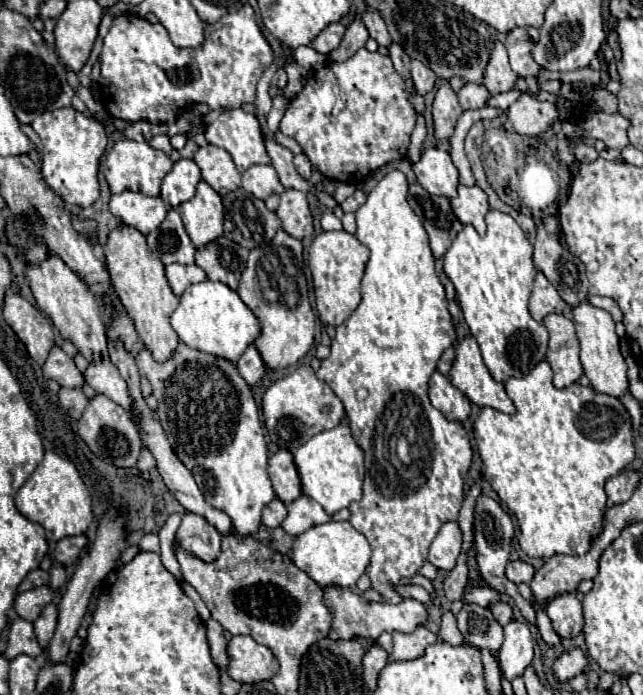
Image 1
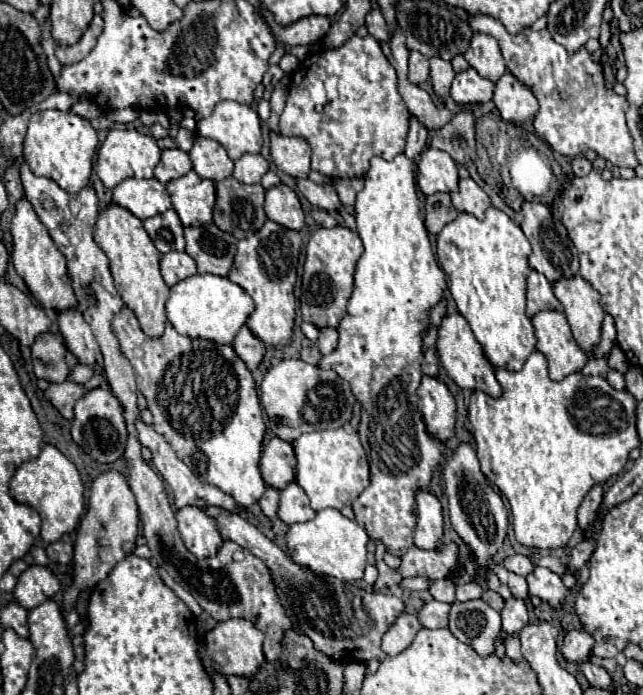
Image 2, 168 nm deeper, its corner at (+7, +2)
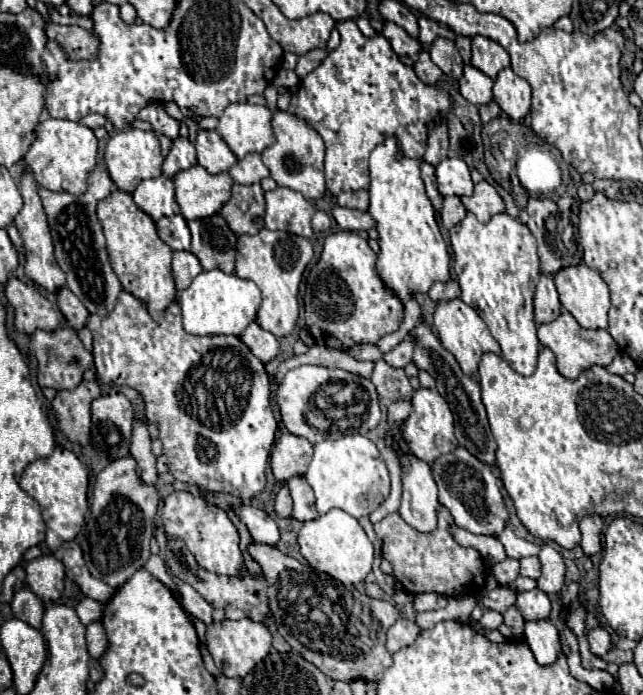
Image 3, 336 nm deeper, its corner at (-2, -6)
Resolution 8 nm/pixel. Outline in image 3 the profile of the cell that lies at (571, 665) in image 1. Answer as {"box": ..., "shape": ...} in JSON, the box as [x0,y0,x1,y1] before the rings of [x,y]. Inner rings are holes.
{"box":[587,625,613,657],"shape":[[[601,625],[595,627],[595,629],[591,629],[591,631],[587,633],[587,639],[589,639],[591,651],[593,651],[597,657],[605,657],[605,655],[609,653],[609,649],[613,647],[609,631],[607,631],[605,627],[601,627]]]}

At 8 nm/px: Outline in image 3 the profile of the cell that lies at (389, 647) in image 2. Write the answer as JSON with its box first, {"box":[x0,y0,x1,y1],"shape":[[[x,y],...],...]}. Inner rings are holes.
{"box":[387,619,421,653],"shape":[[[397,619],[397,623],[387,633],[387,649],[391,653],[395,653],[395,651],[411,645],[417,639],[419,633],[421,633],[421,629],[417,627],[415,621],[411,621],[411,619]]]}

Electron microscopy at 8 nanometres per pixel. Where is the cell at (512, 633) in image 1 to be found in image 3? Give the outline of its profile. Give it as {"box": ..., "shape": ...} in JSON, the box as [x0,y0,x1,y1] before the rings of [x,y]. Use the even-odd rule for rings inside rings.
{"box":[517,589,551,619],"shape":[[[541,589],[523,591],[517,597],[517,607],[525,619],[543,619],[551,613],[551,601],[549,595]]]}

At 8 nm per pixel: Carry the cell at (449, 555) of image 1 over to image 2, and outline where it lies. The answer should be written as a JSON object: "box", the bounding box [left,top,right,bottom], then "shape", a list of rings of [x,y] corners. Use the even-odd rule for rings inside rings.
{"box":[414,491,444,549],"shape":[[[418,491],[418,525],[414,531],[414,545],[418,549],[438,549],[444,539],[444,515],[436,495]]]}

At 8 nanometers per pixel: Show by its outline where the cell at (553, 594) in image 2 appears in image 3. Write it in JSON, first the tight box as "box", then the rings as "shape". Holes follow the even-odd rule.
{"box":[537,543,565,595],"shape":[[[543,543],[541,551],[539,551],[539,561],[541,561],[541,577],[537,579],[537,587],[549,595],[559,593],[565,587],[565,583],[563,583],[563,577],[565,577],[563,557],[551,545]]]}

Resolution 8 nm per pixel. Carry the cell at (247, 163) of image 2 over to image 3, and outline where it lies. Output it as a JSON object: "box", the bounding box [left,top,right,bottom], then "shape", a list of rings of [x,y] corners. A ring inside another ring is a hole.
{"box":[229,153,269,185],"shape":[[[249,153],[245,159],[239,159],[231,169],[229,175],[241,185],[259,183],[263,177],[269,177],[269,169],[263,165],[259,153]]]}

